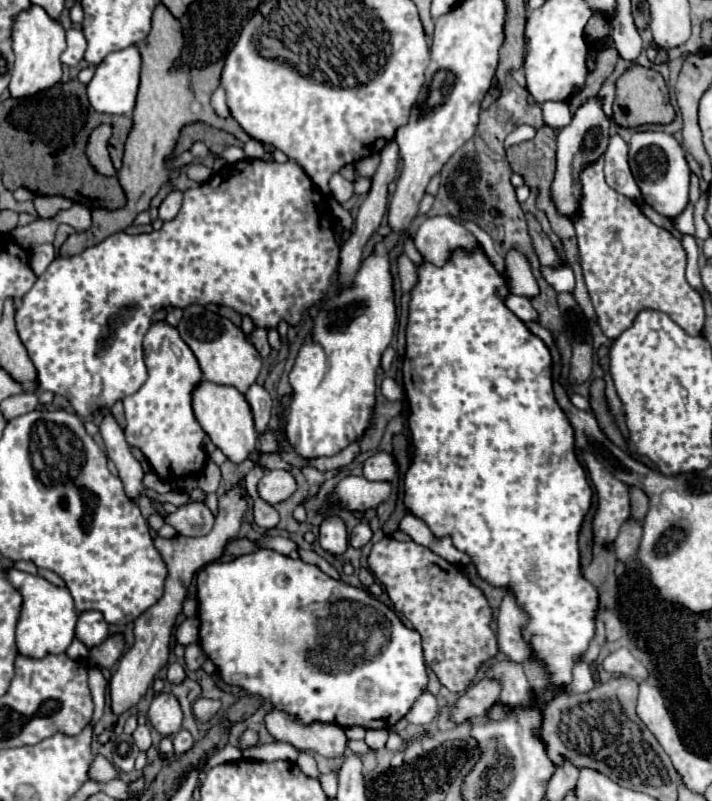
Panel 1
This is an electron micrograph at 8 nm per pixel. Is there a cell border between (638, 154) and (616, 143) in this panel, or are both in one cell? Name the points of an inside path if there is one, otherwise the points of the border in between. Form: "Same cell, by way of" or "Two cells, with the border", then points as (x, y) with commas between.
Two cells, with the border (628, 143), (628, 163), (631, 172), (633, 173), (635, 180), (637, 181), (637, 186), (639, 186), (640, 188), (642, 194), (642, 202)

